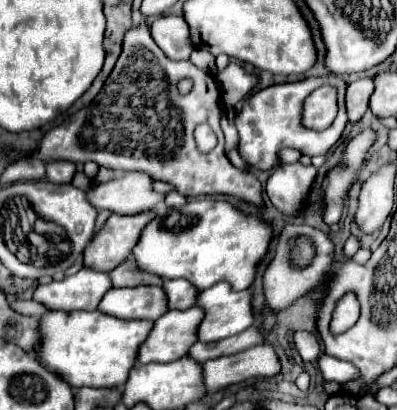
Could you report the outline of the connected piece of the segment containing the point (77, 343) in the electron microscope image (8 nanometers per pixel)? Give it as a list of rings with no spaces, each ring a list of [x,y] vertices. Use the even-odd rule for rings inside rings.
[[[59,310],[47,312],[43,318],[43,342],[37,348],[37,360],[45,364],[53,374],[59,374],[73,388],[91,386],[91,388],[119,388],[127,382],[131,368],[137,362],[139,346],[147,340],[153,322],[151,320],[121,320],[115,316],[107,316],[99,310],[95,312],[71,312],[63,314]]]

